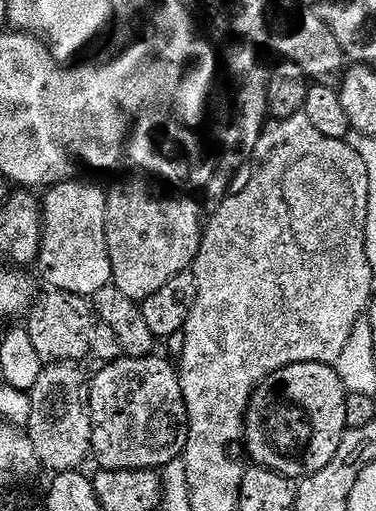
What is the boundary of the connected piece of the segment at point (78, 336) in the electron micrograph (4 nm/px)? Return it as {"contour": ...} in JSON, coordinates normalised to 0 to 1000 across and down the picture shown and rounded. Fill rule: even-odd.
{"contour":[[[128,568],[122,575],[112,573],[90,587],[82,597],[69,626],[69,644],[85,665],[85,675],[96,691],[106,697],[114,714],[144,714],[168,710],[215,710],[213,705],[242,695],[247,642],[255,630],[250,603],[242,589],[213,575],[173,573],[165,568]]]}

